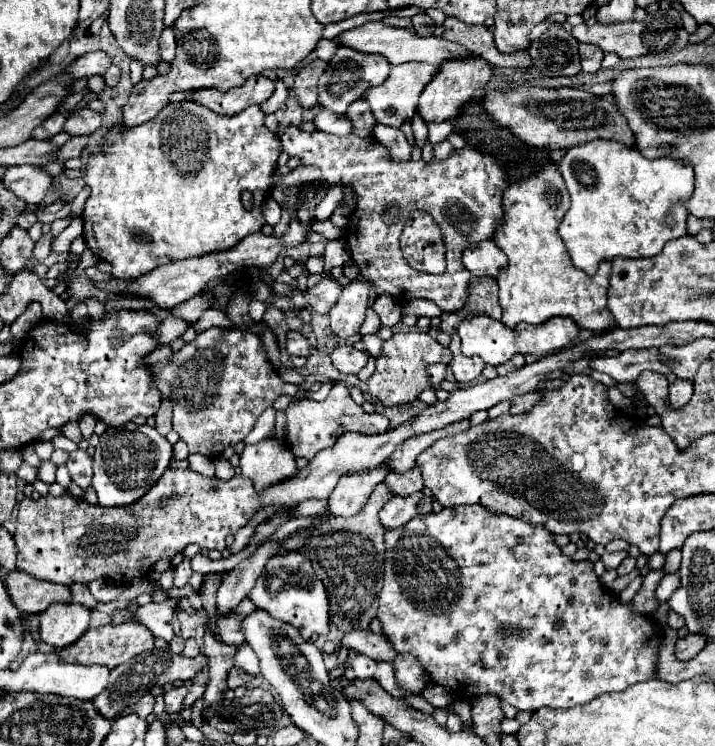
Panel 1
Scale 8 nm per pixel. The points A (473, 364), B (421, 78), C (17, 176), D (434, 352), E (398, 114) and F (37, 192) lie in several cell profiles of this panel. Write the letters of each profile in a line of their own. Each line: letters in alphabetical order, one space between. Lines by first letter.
A
B E
C F
D

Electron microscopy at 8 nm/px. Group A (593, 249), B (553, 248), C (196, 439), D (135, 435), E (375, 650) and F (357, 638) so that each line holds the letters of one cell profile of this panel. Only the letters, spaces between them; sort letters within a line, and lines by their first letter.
A
B
C
D
E F

